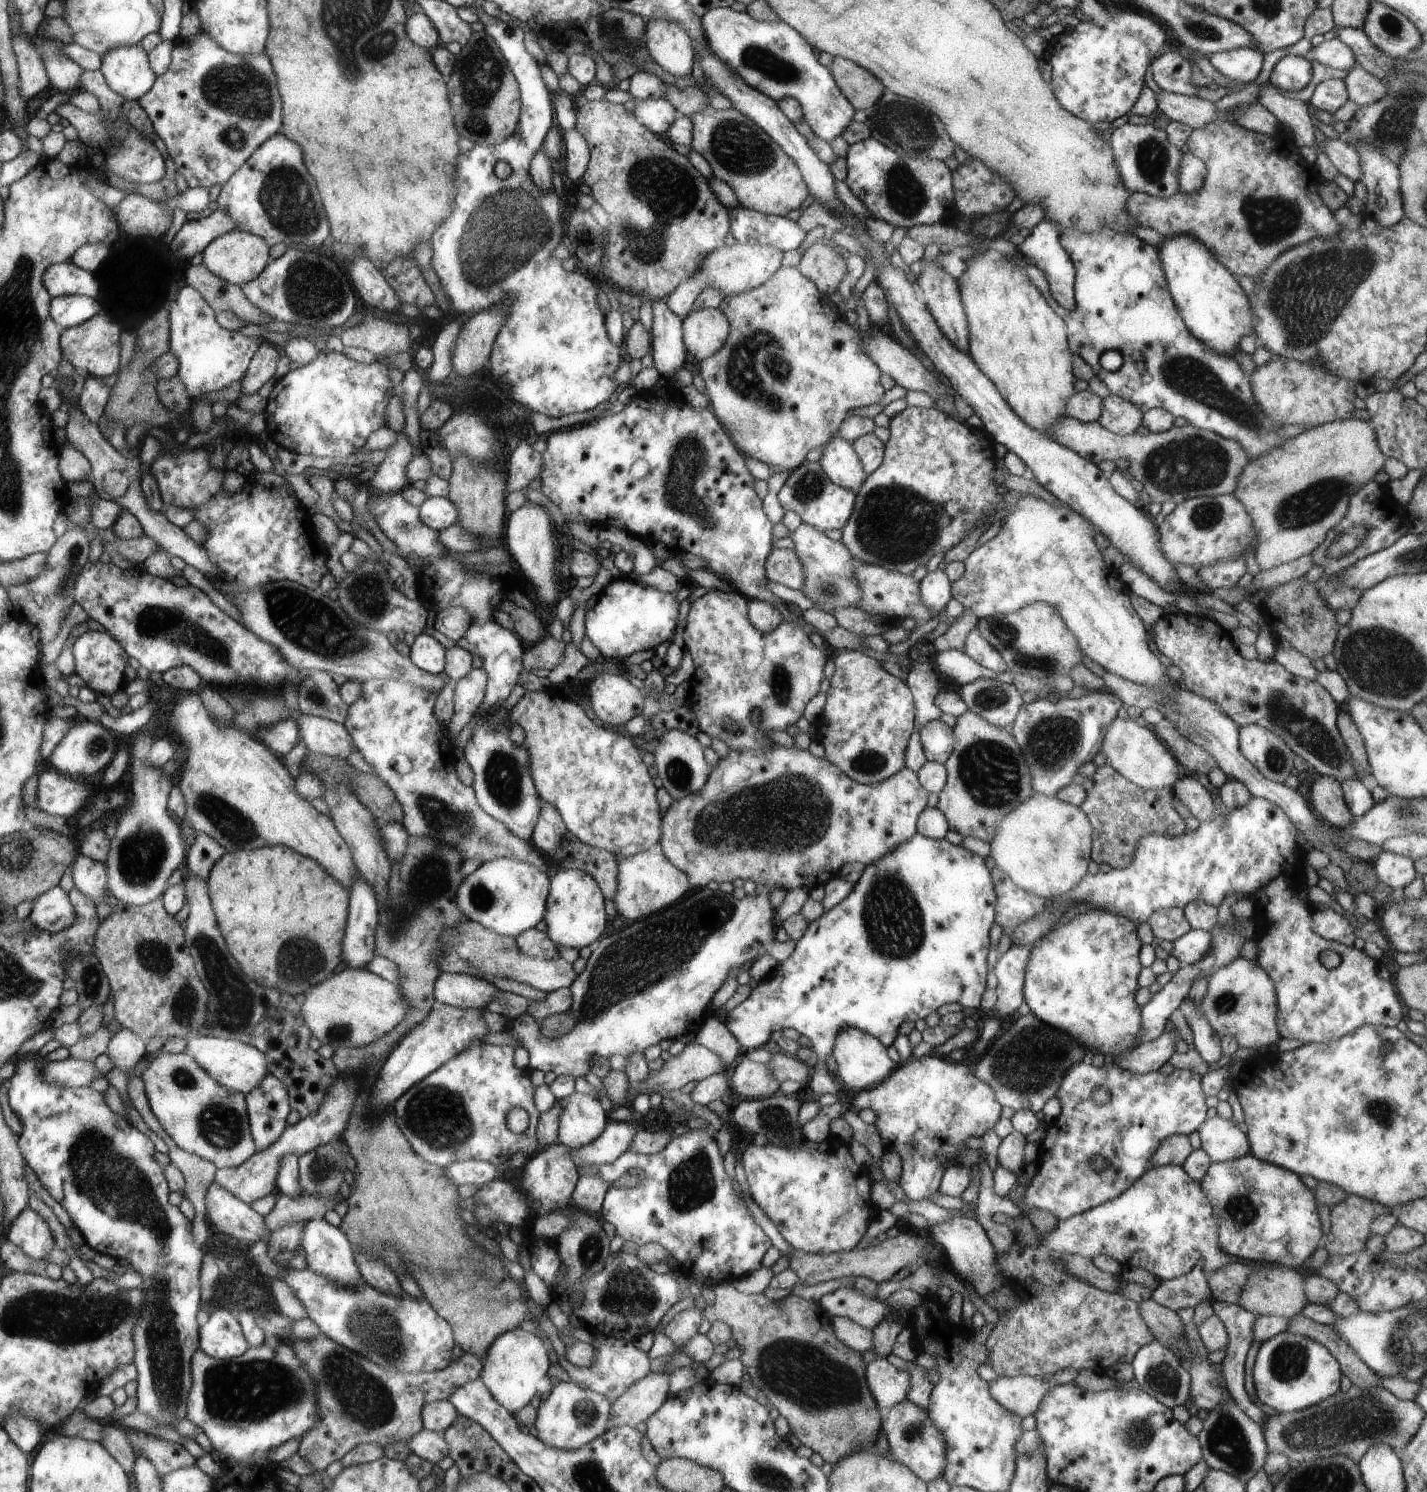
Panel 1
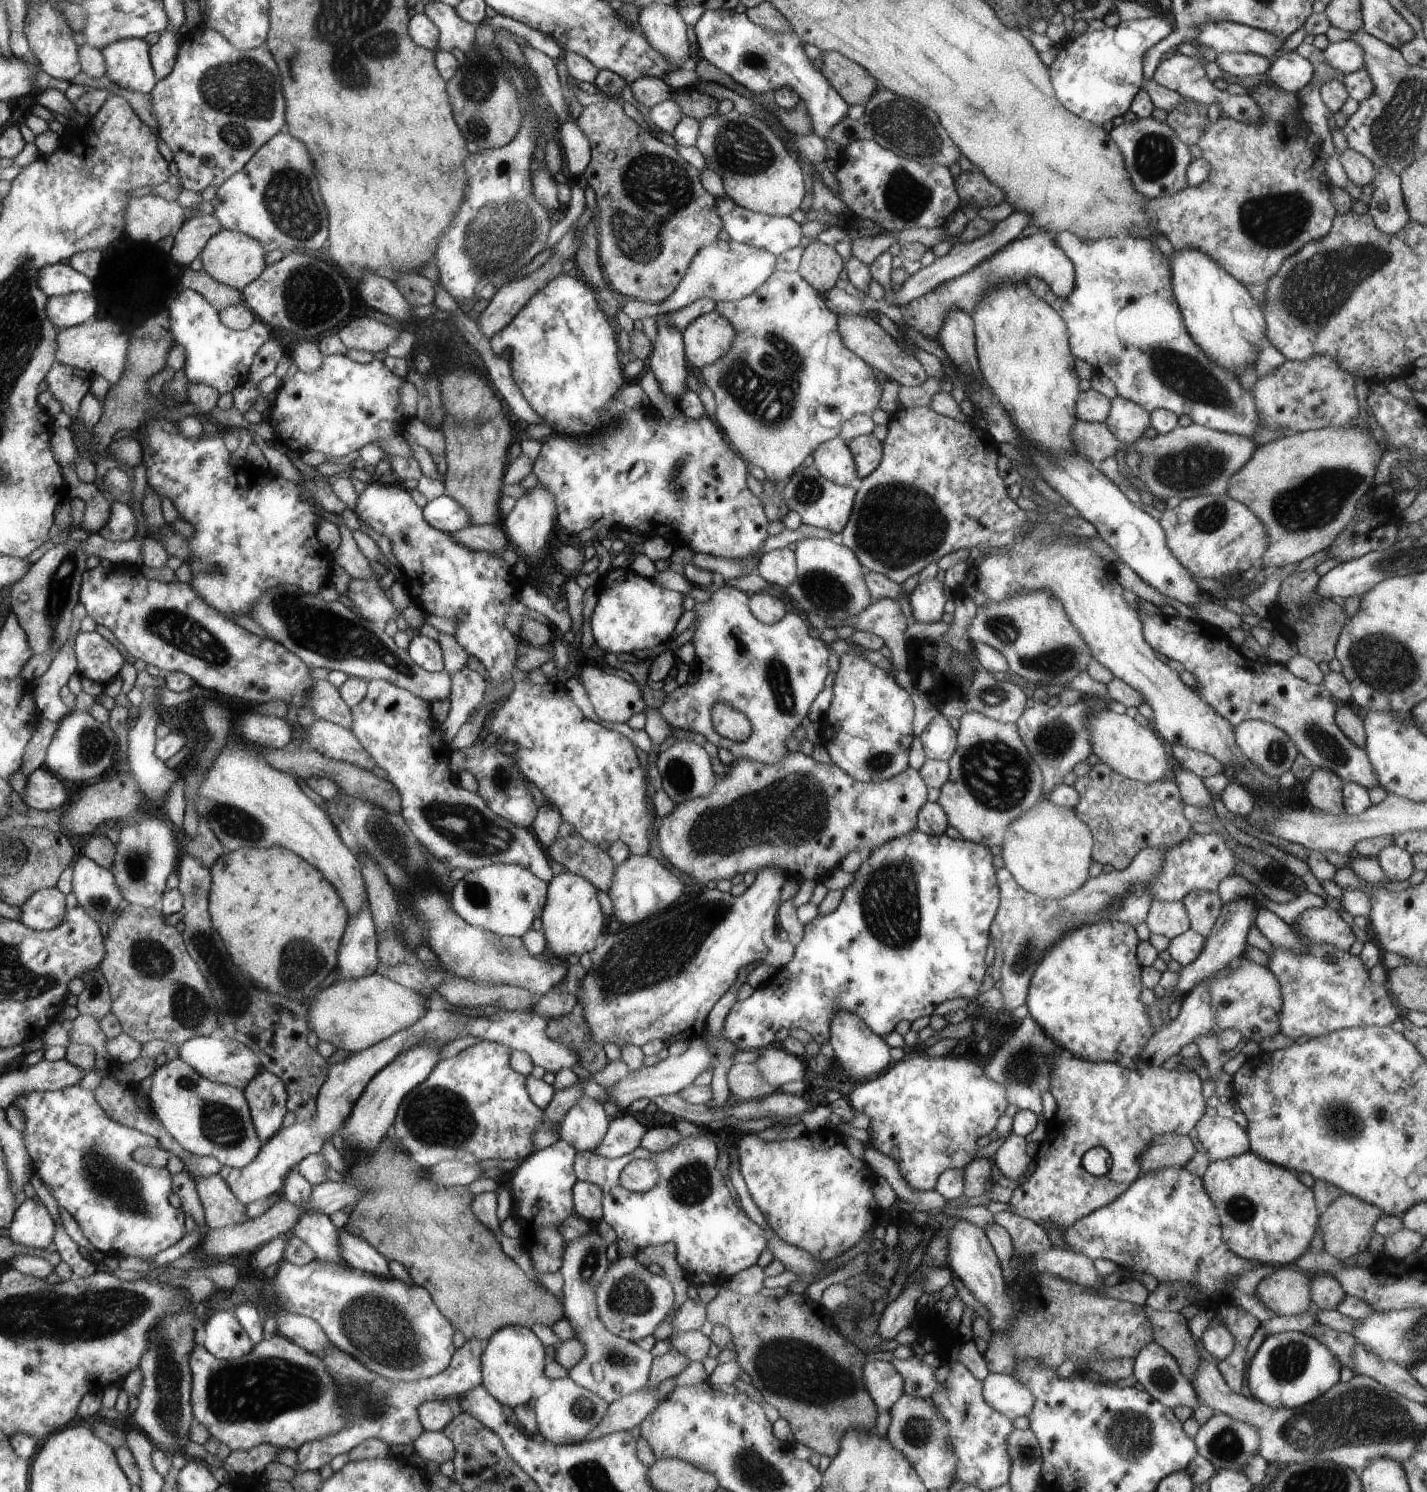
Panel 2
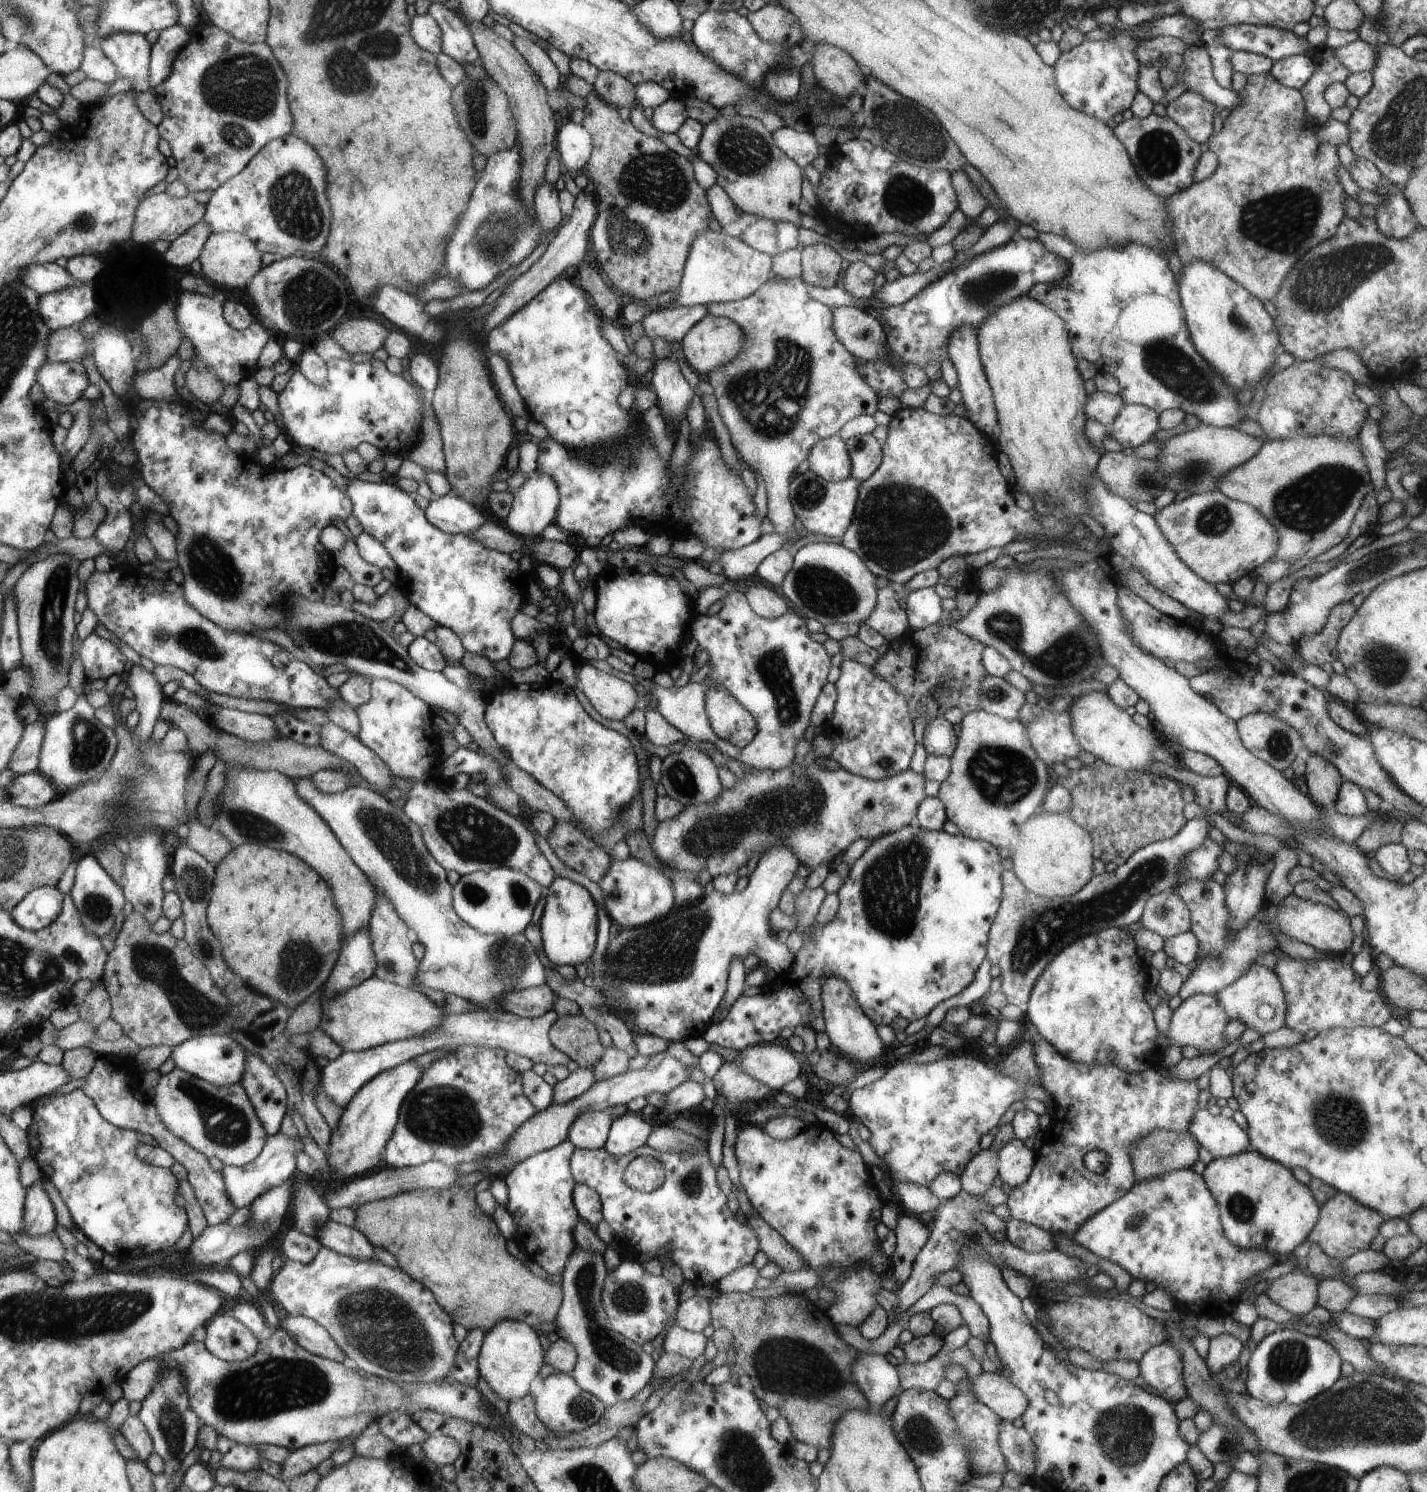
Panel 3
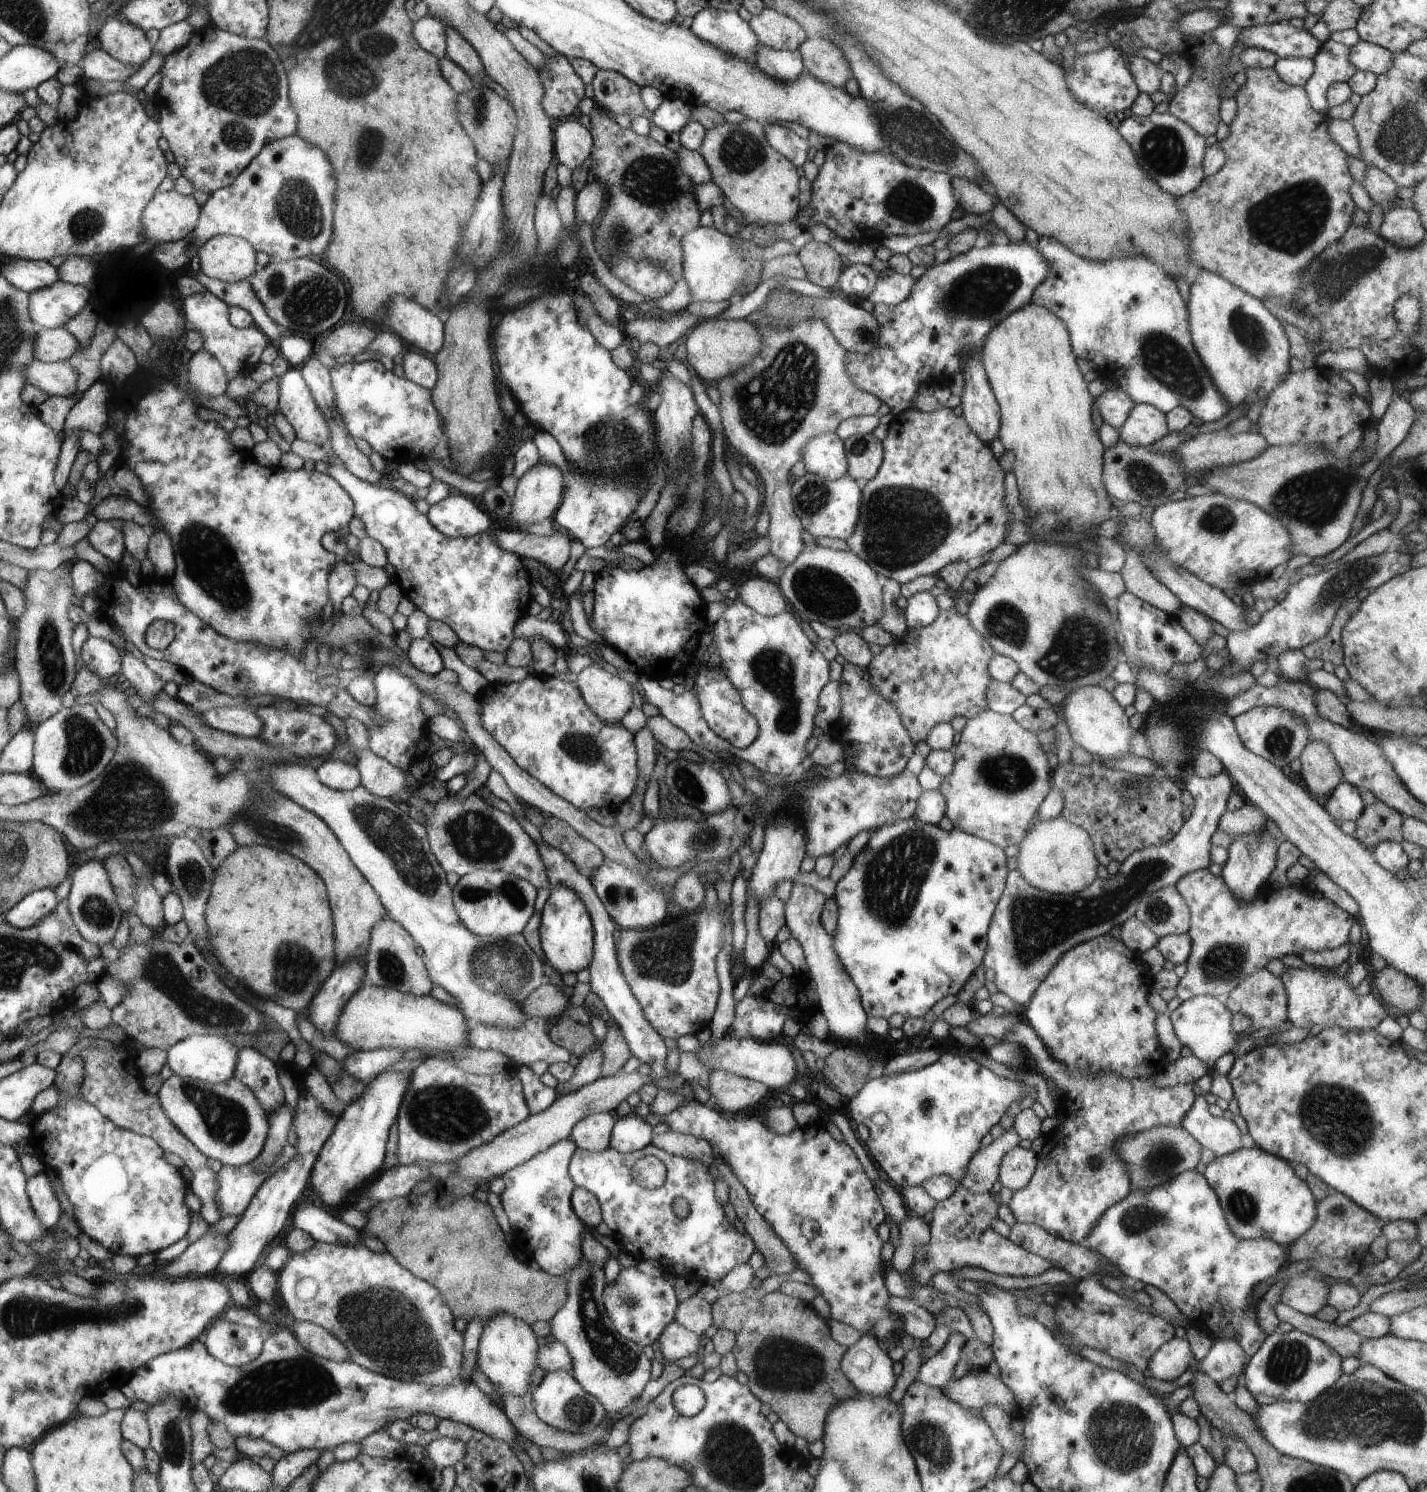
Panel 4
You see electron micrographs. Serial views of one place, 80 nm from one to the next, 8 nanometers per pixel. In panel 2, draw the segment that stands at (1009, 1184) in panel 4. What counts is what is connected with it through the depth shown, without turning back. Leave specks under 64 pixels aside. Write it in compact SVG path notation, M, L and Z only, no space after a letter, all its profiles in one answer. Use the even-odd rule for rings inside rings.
M1011 1132L992 1157L1003 1176L1011 1181L1016 1182L1022 1178L1032 1162L1032 1158L1026 1153L1026 1144L1025 1137Z

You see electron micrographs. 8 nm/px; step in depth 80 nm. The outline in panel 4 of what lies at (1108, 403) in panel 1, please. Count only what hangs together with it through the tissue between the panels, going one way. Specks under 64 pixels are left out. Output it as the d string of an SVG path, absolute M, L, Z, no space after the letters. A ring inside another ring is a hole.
M1137 403L1118 432L1120 440L1134 446L1146 446L1158 442L1158 440L1170 434L1171 430L1167 423L1167 416L1161 410L1146 403Z

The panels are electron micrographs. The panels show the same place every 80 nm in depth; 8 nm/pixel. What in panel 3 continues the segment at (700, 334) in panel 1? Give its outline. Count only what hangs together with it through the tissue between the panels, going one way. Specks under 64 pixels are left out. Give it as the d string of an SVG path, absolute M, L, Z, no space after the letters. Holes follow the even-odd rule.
M707 314L686 333L680 343L687 364L700 376L708 376L714 369L728 364L742 352L745 348L745 330L733 319Z

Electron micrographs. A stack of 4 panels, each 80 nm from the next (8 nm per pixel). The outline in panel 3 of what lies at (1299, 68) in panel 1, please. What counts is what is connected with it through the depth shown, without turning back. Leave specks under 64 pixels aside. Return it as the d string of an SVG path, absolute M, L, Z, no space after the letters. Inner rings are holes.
M1292 55L1274 61L1269 70L1281 85L1301 89L1314 74L1314 61L1306 55Z

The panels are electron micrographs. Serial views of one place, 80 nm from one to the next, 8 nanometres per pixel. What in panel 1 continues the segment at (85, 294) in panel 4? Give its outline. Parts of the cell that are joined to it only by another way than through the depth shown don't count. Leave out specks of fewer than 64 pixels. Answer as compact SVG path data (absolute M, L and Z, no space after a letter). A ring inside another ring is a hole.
M84 295L52 297L49 306L54 322L65 329L78 326L105 310L104 304Z

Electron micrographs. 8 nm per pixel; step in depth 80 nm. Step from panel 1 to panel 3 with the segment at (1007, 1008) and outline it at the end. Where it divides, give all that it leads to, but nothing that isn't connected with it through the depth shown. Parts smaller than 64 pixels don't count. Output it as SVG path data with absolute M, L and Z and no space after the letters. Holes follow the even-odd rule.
M1208 815L1191 819L1175 837L1147 844L1134 852L1124 864L1118 865L1113 873L1106 871L1102 875L1094 875L1090 882L1086 883L1086 886L1083 886L1076 894L1067 897L1043 897L1034 894L1022 884L1019 876L1013 870L1004 870L1001 876L1003 899L988 933L985 958L991 966L1000 968L1001 987L999 990L1004 993L1008 1003L1024 1008L1029 1001L1037 978L1048 966L1048 963L1055 957L1055 954L1058 954L1064 947L1078 940L1078 938L1108 927L1124 929L1130 924L1136 924L1140 920L1145 910L1146 901L1150 897L1162 891L1170 891L1173 888L1179 877L1179 869L1183 859L1187 857L1190 851L1202 846L1205 838L1209 836L1208 831L1211 827L1214 827L1214 823L1210 822Z

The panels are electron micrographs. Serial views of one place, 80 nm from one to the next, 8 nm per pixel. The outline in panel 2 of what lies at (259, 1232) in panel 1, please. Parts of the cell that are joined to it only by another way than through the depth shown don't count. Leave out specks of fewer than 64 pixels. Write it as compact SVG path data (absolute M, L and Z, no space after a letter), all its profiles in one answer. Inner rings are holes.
M218 1173L199 1176L193 1181L205 1212L207 1228L231 1227L250 1219L246 1216L245 1204Z

